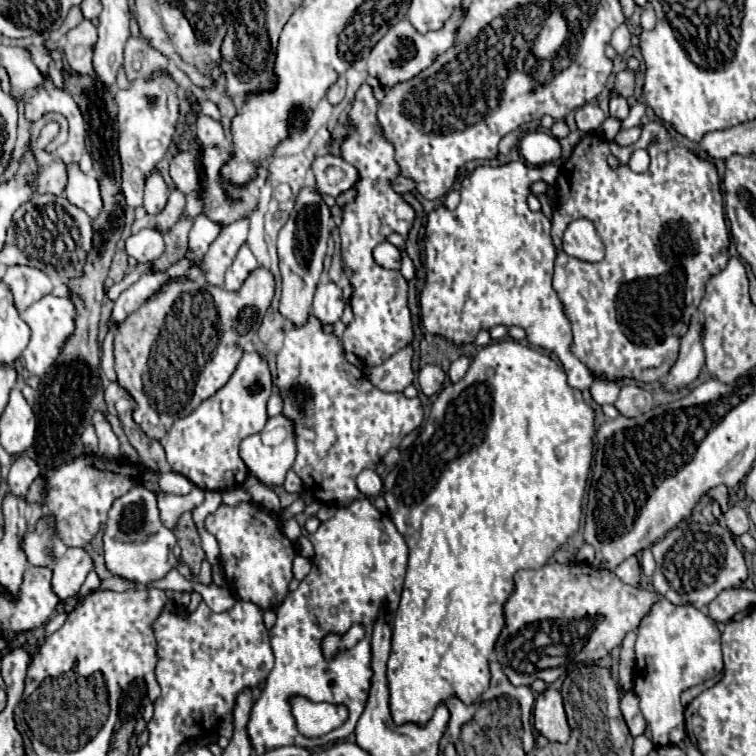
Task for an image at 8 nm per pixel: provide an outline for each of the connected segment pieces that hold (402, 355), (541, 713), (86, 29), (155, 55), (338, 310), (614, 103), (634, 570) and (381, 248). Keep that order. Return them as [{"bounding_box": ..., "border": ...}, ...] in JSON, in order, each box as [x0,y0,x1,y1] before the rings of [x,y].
[{"bounding_box":[366,345,414,391],"border":[[[408,345],[408,347],[402,347],[396,355],[392,355],[392,359],[382,363],[380,367],[366,369],[370,383],[382,391],[402,391],[414,379],[412,365],[410,365],[412,355],[414,355],[412,347]]]},{"bounding_box":[534,687,570,743],"border":[[[548,687],[536,697],[534,705],[534,727],[548,739],[566,743],[570,737],[570,727],[564,713],[564,701],[560,691]]]},{"bounding_box":[64,19,98,75],"border":[[[84,19],[80,25],[76,25],[66,33],[64,55],[74,73],[88,75],[92,71],[92,53],[96,39],[98,39],[98,31],[88,19]]]},{"bounding_box":[126,35,166,81],"border":[[[138,35],[138,37],[130,37],[126,41],[126,75],[130,77],[130,81],[138,79],[138,77],[148,77],[154,69],[166,67],[166,55],[162,51],[158,51],[150,39]]]},{"bounding_box":[314,281,342,325],"border":[[[332,281],[318,283],[314,295],[314,315],[322,321],[322,325],[334,325],[342,317],[342,311],[342,289]]]},{"bounding_box":[610,97,630,121],"border":[[[612,97],[610,99],[610,117],[618,119],[618,121],[624,121],[630,113],[630,105],[624,97]]]},{"bounding_box":[614,557,640,585],"border":[[[628,557],[624,563],[620,563],[618,567],[616,567],[616,571],[614,571],[624,583],[628,583],[628,585],[638,585],[638,581],[640,581],[640,563],[638,563],[638,559],[636,557]]]},{"bounding_box":[372,241,400,269],"border":[[[384,241],[384,243],[376,245],[372,255],[374,255],[374,261],[380,267],[384,267],[384,269],[400,269],[400,251],[392,243]]]}]

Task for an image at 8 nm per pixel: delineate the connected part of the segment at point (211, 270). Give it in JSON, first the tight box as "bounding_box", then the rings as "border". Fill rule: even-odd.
{"bounding_box":[202,217,250,285],"border":[[[242,217],[222,229],[218,239],[210,245],[210,251],[204,255],[202,267],[206,271],[206,279],[212,285],[224,285],[224,273],[236,257],[238,249],[246,243],[250,219]]]}

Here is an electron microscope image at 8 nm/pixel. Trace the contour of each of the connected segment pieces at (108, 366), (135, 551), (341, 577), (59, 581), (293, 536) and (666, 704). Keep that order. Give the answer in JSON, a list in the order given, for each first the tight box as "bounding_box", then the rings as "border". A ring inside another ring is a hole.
[{"bounding_box":[102,323,116,381],"border":[[[114,323],[110,325],[110,329],[108,329],[108,333],[102,341],[102,369],[104,369],[104,373],[110,381],[116,379],[116,375],[114,375],[114,355],[112,355],[112,331],[114,331]]]},{"bounding_box":[104,485,176,585],"border":[[[144,485],[132,487],[126,495],[114,501],[104,527],[104,559],[106,567],[114,575],[132,579],[138,585],[148,585],[154,579],[162,579],[176,565],[171,553],[176,544],[174,533],[160,521],[156,495]]]},{"bounding_box":[248,499,408,755],"border":[[[356,499],[348,507],[338,509],[332,519],[320,523],[318,531],[310,535],[310,541],[314,545],[312,571],[300,581],[298,589],[288,593],[280,603],[276,611],[278,619],[270,629],[270,645],[276,665],[264,683],[262,695],[252,705],[248,721],[248,737],[256,755],[288,745],[322,749],[354,733],[372,683],[372,625],[384,601],[388,601],[390,613],[396,611],[404,589],[408,545],[390,517],[380,513],[368,499]],[[332,605],[340,609],[338,615],[330,615],[328,609]],[[356,623],[364,627],[364,639],[354,647],[336,653],[332,659],[326,659],[322,653],[324,637],[330,633],[344,635],[344,631]],[[292,695],[306,697],[314,703],[326,701],[332,705],[344,705],[348,709],[348,719],[324,737],[306,739],[298,733],[292,707],[288,707]]]},{"bounding_box":[52,549,94,601],"border":[[[68,549],[60,559],[54,563],[54,577],[52,587],[54,593],[64,601],[78,593],[86,575],[94,569],[94,561],[86,549]]]},{"bounding_box":[282,517,300,541],"border":[[[294,517],[282,521],[282,531],[284,531],[284,535],[286,535],[290,541],[296,541],[296,539],[300,537],[300,525],[298,525],[298,521],[296,521]]]},{"bounding_box":[634,599,722,745],"border":[[[658,599],[644,619],[638,625],[636,639],[636,675],[634,675],[634,693],[640,699],[640,711],[650,725],[652,743],[662,745],[678,745],[686,737],[684,729],[684,709],[680,703],[682,691],[704,683],[710,677],[716,677],[722,671],[722,649],[720,649],[720,631],[716,621],[688,605],[672,605],[668,599]]]}]

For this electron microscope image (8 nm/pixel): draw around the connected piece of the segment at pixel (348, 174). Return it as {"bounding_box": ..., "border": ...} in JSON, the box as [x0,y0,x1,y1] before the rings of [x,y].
{"bounding_box":[312,155,360,197],"border":[[[338,155],[316,157],[312,163],[312,171],[316,175],[318,191],[330,197],[342,195],[344,191],[356,187],[356,183],[360,181],[360,173],[356,171],[356,167],[352,167]]]}

